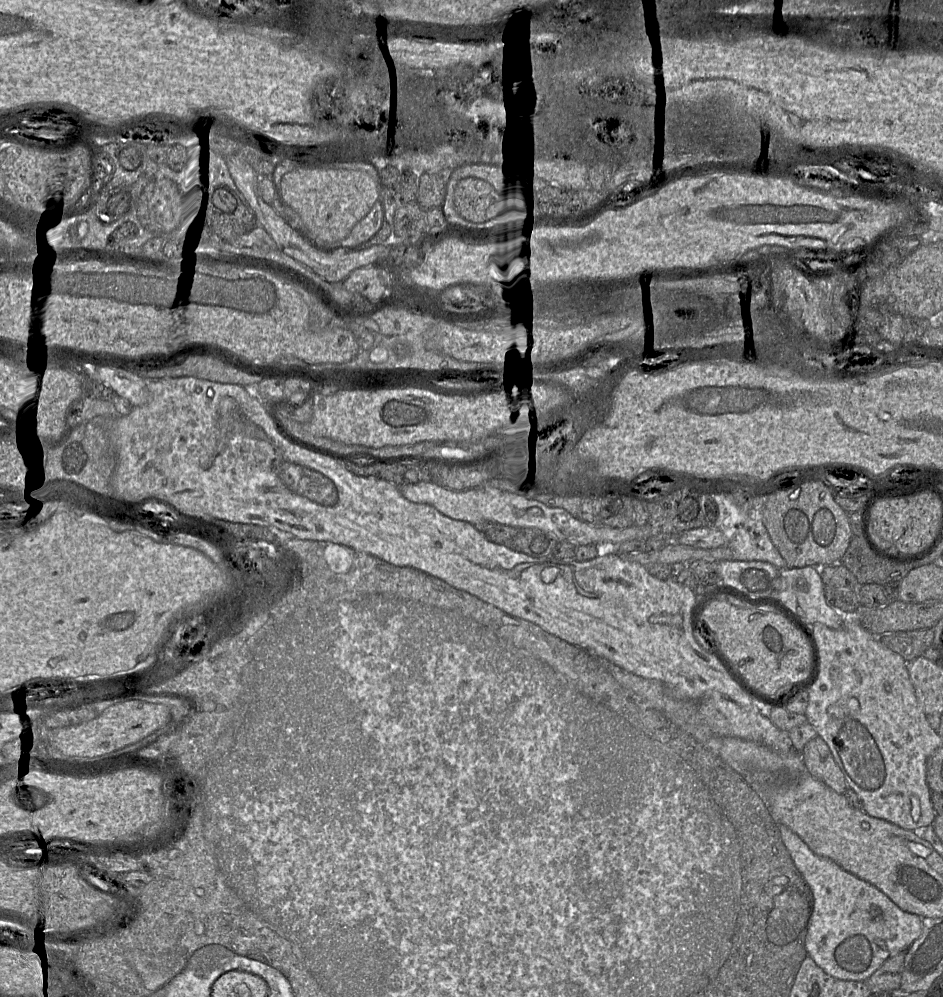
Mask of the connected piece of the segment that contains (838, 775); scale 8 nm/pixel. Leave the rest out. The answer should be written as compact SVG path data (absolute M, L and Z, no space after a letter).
M816 736L800 752L807 771L815 779L823 782L839 794L844 794L848 785L845 777L836 764L825 741Z

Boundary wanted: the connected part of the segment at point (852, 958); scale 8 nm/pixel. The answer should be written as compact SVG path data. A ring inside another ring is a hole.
M778 825L782 841L812 896L812 914L805 940L808 956L828 975L840 980L865 981L888 958L906 951L922 933L922 918L901 910L870 883L844 870L831 859L814 853L785 825Z

